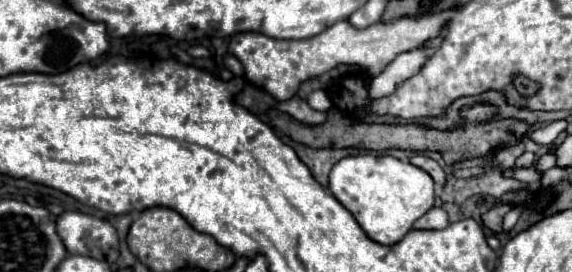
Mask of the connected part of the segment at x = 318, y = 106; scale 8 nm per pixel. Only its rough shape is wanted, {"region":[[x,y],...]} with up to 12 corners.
{"region":[[312,91],[308,105],[316,111],[328,111],[332,101],[326,91]]}

